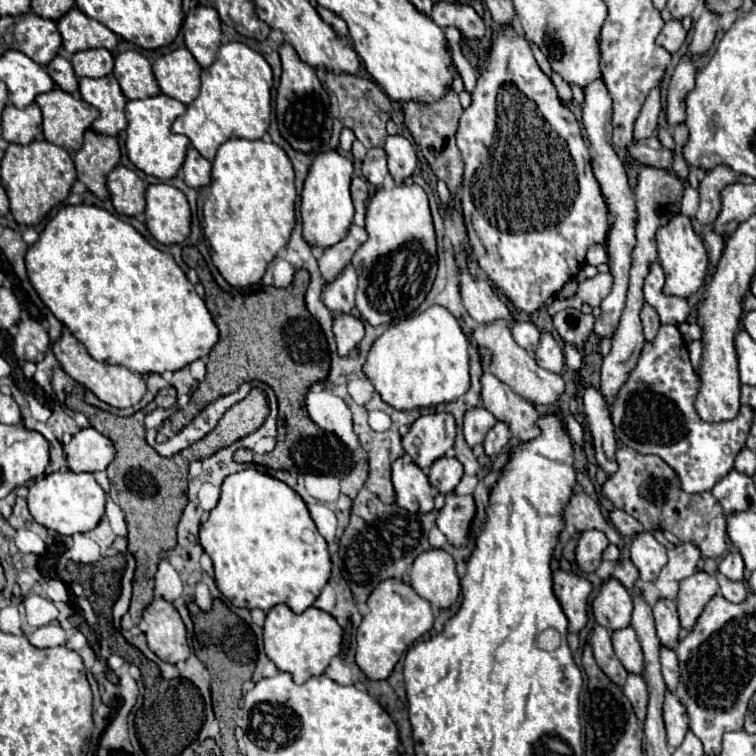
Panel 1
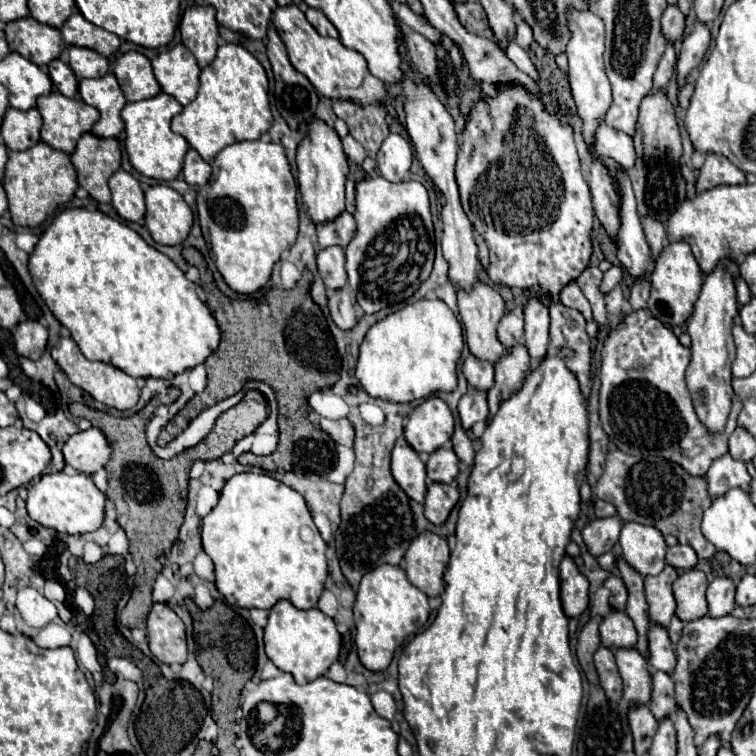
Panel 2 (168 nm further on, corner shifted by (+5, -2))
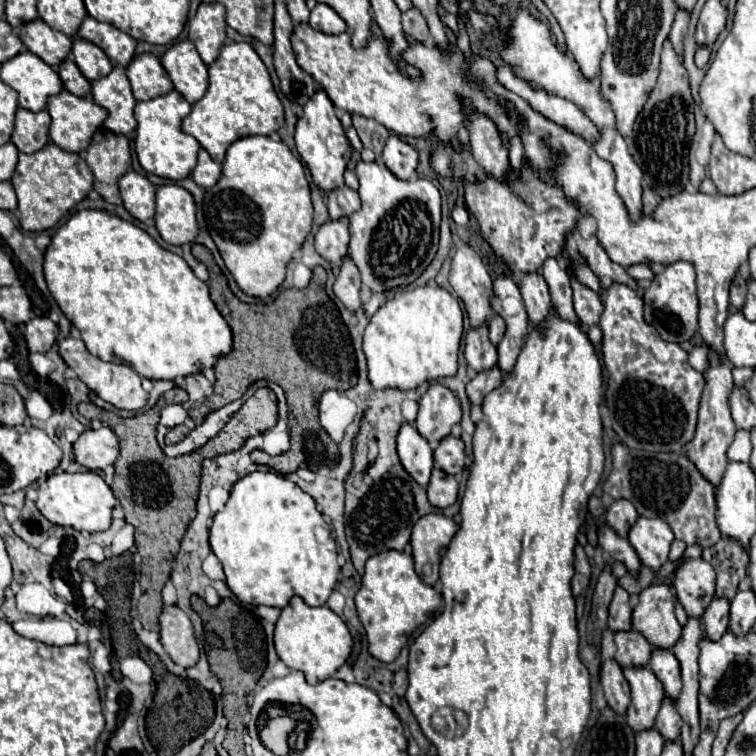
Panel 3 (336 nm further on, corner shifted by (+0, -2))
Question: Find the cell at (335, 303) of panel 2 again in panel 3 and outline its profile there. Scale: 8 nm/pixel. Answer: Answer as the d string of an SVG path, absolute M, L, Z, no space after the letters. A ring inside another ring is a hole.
M350 256L342 260L340 272L334 282L334 294L344 302L348 310L354 312L360 308L360 272Z

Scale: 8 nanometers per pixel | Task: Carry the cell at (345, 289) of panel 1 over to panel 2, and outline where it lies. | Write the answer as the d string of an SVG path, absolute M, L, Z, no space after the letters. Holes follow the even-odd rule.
M339 246L325 248L317 254L319 276L329 290L341 290L347 286L347 270L345 270L345 254Z

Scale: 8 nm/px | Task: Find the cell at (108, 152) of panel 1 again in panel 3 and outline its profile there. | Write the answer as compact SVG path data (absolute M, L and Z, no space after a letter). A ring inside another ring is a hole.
M100 128L90 148L84 154L92 174L94 174L94 190L110 204L122 204L118 192L120 176L130 168L130 144L122 134L114 134L106 128Z

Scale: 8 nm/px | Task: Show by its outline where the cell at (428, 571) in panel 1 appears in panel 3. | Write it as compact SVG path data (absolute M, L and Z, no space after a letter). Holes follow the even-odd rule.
M426 514L412 528L412 554L418 576L434 586L438 582L440 560L454 538L458 524L444 514Z

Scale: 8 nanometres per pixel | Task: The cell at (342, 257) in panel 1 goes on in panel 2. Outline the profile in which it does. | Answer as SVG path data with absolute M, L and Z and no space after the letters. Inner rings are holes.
M343 212L337 220L325 224L319 232L317 232L317 240L319 240L319 250L325 250L329 246L341 246L345 248L353 236L355 236L355 220L349 212Z

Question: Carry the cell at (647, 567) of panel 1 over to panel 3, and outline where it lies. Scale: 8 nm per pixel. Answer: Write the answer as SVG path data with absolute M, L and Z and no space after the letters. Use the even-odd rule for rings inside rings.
M640 516L630 528L628 540L636 550L640 562L658 572L660 566L668 560L668 550L674 540L674 534L666 520Z

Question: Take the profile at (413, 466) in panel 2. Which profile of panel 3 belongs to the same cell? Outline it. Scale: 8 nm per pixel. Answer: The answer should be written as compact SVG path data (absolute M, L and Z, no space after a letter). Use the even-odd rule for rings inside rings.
M410 422L402 424L402 428L398 432L398 456L404 464L404 468L410 472L410 476L414 476L414 480L418 484L426 486L430 480L432 466L434 466L432 448L430 448L428 440L422 438L420 432L416 430L416 426Z

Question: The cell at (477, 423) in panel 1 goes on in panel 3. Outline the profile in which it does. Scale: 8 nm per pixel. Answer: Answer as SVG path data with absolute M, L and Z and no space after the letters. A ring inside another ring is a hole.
M496 364L494 368L490 368L490 370L482 370L482 372L478 372L470 382L468 382L468 386L466 386L466 392L468 392L468 398L470 398L470 402L472 404L482 404L482 400L484 400L484 396L488 394L488 392L492 392L494 388L498 388L498 380L502 380L502 370L500 370L500 366Z

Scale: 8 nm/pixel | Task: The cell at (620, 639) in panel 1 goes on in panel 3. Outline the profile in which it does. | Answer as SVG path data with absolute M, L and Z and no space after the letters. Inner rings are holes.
M624 668L624 676L632 688L632 704L626 720L634 734L650 730L664 700L664 688L650 668Z

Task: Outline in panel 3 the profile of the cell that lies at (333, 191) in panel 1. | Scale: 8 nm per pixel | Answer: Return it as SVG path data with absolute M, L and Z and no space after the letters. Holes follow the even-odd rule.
M318 90L306 104L304 104L304 112L296 122L296 150L300 154L300 158L306 162L312 180L326 192L326 188L338 188L338 184L344 184L344 170L346 164L350 160L350 142L344 134L344 128L340 124L340 120L336 118L334 112L334 104L328 98L326 90Z

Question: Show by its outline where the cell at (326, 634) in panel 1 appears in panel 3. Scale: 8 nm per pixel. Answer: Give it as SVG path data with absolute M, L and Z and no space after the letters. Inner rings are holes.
M294 596L276 622L274 646L280 660L292 668L306 674L308 684L318 684L334 676L334 672L346 664L352 652L352 636L344 620L334 614L328 606L310 608L300 596Z

